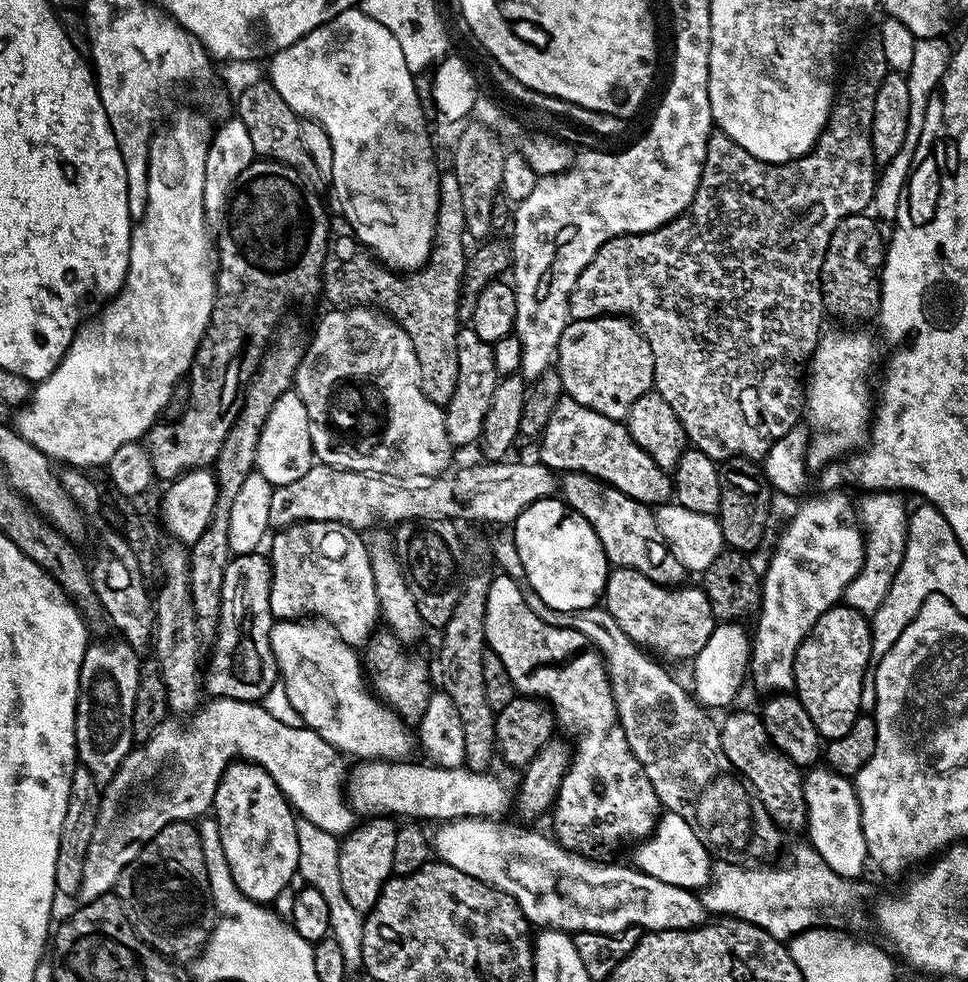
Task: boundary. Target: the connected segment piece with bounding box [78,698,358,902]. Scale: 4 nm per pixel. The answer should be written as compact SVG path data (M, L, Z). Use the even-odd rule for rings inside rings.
M212 698L207 702L209 704L205 703L187 721L189 724L181 732L179 726L171 722L157 726L148 741L133 747L128 753L128 757L118 766L109 784L103 785L100 806L96 809L94 838L90 838L90 850L86 852L86 862L82 866L82 882L78 893L81 901L87 902L99 896L109 895L116 887L120 871L142 851L145 844L150 842L150 838L154 838L154 834L158 834L158 830L162 830L162 826L175 820L192 822L203 817L207 813L204 811L213 807L216 787L222 774L237 757L266 770L266 774L274 778L278 790L288 799L293 809L303 819L314 822L314 826L337 838L343 837L356 827L357 813L342 791L342 785L346 780L345 757L337 752L334 746L330 746L326 738L319 736L313 728L287 725L279 721L268 714L260 702L219 698Z

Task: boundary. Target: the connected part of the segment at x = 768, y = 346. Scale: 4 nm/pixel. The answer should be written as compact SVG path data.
M878 38L864 40L856 52L856 61L852 64L852 73L839 81L834 92L832 113L828 115L828 125L816 140L816 147L805 156L800 156L788 164L767 164L754 154L742 150L738 142L734 142L724 132L713 131L708 137L706 158L702 166L702 178L698 182L698 190L690 202L688 211L675 216L668 224L663 224L653 232L639 232L633 236L616 236L596 251L596 257L578 274L578 282L574 282L574 290L568 299L568 314L572 320L593 320L599 316L623 316L632 321L640 333L646 338L650 350L654 354L654 388L678 414L684 427L685 437L690 438L691 447L702 450L717 462L730 459L731 456L745 456L757 462L763 461L768 455L770 446L778 438L782 438L791 428L797 427L802 416L802 388L796 385L796 376L784 359L791 352L811 354L820 341L822 329L825 327L824 295L820 293L820 271L826 254L826 246L834 234L840 220L853 214L860 214L864 208L873 203L876 195L878 165L872 152L872 119L874 118L874 94L878 86L882 86L882 78L889 71L886 54L882 50L882 42Z

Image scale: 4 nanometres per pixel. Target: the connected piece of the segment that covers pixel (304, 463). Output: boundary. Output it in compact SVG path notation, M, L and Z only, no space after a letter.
M289 390L274 402L266 424L262 426L262 434L258 438L255 471L260 472L262 478L266 478L266 482L270 482L275 489L297 481L313 465L310 418L306 414L306 406L302 406L302 398L298 398L295 390Z

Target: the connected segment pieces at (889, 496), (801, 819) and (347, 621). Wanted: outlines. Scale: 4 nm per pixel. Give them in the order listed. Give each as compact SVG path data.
M885 490L869 491L858 500L858 524L864 533L864 561L850 586L846 586L842 600L847 607L858 610L866 617L871 617L878 606L886 602L894 574L898 574L898 566L902 566L902 554L906 554L910 504L903 498L899 491Z
M732 712L725 718L724 724L722 720L719 730L722 750L726 754L726 758L732 763L733 769L747 781L752 791L756 793L762 806L768 811L772 823L781 829L789 828L790 831L796 832L800 828L801 831L808 823L808 811L804 801L804 776L797 764L790 762L790 758L786 758L786 754L782 754L776 749L774 742L768 736L763 719L757 713L755 716L752 712Z
M306 521L279 529L271 540L270 610L273 617L281 621L297 614L311 614L335 626L346 643L363 645L373 635L376 620L381 619L365 537L337 521Z

